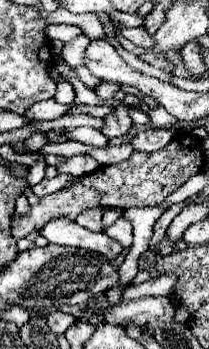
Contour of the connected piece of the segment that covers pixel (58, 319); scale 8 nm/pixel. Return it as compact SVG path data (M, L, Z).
M55 311L55 313L51 313L51 315L47 317L47 325L49 325L49 329L51 329L53 333L65 333L65 329L67 329L73 321L75 321L75 317L69 315L69 313L63 313L63 311Z

